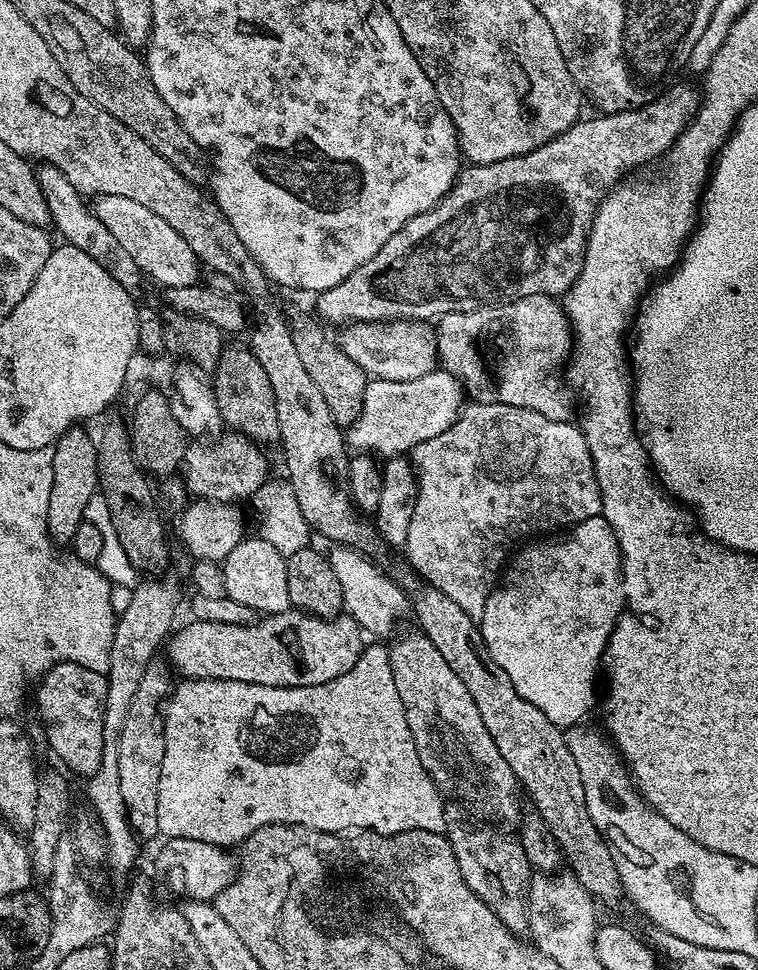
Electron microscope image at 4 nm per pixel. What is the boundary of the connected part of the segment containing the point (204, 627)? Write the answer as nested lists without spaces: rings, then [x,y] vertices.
[[[289,610],[272,615],[261,615],[251,624],[192,620],[185,628],[179,628],[177,627],[167,637],[166,660],[185,680],[229,680],[230,682],[246,682],[258,686],[282,686],[283,688],[318,686],[322,682],[330,682],[346,674],[346,670],[350,670],[350,666],[358,662],[360,653],[366,647],[366,640],[362,635],[360,625],[347,614],[324,619],[313,616],[309,612]]]

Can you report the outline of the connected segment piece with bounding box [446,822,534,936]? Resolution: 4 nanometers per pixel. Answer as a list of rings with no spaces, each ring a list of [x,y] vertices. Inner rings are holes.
[[[464,822],[449,823],[446,835],[454,850],[459,873],[470,890],[493,910],[498,919],[511,930],[522,936],[529,929],[527,914],[528,886],[534,876],[534,870],[526,858],[524,844],[518,838],[504,836],[498,832],[478,830]]]

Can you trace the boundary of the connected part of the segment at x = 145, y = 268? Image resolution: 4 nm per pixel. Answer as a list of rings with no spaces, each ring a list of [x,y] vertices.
[[[102,196],[95,201],[94,211],[98,222],[102,222],[102,226],[114,234],[119,245],[134,258],[143,275],[149,281],[152,279],[154,283],[161,284],[161,289],[190,287],[201,279],[202,265],[196,259],[194,250],[190,250],[186,238],[182,238],[182,234],[178,234],[170,222],[158,218],[154,210],[142,206],[142,202],[133,202],[131,198]]]

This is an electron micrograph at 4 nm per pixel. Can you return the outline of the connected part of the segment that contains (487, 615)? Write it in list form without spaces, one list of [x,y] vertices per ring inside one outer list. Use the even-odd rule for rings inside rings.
[[[598,515],[594,518],[586,518],[586,522],[572,525],[563,535],[556,534],[551,538],[536,538],[525,543],[507,561],[502,572],[502,579],[486,598],[486,606],[483,614],[478,617],[478,623],[490,658],[494,658],[494,662],[498,662],[498,666],[502,666],[502,670],[506,670],[506,678],[510,678],[510,682],[514,682],[514,690],[518,690],[518,694],[522,694],[522,698],[526,702],[530,702],[530,706],[538,706],[538,710],[542,710],[542,714],[546,714],[546,718],[550,718],[550,722],[554,722],[562,730],[567,730],[583,721],[580,719],[591,710],[592,703],[596,700],[596,675],[601,675],[602,657],[608,649],[608,639],[616,628],[618,618],[625,607],[624,582],[620,575],[620,547],[611,526],[605,522],[603,515]]]

